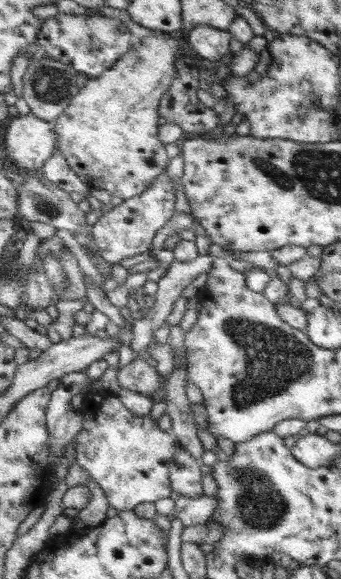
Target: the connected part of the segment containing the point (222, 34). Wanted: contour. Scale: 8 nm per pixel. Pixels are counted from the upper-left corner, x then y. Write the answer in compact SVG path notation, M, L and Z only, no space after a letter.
M208 25L197 26L196 29L189 31L186 36L189 39L190 47L198 55L212 61L224 59L231 52L230 43L234 39L230 31Z

